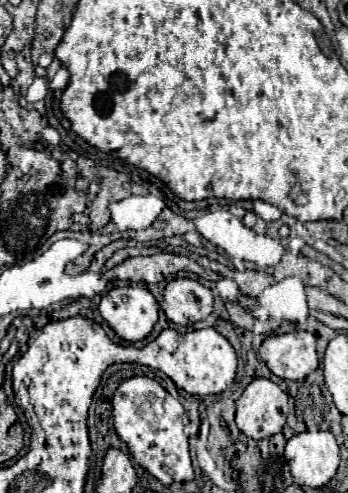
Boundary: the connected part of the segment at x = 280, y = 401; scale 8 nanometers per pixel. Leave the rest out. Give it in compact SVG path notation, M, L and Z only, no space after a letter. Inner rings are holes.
M255 378L237 400L235 422L245 436L263 440L281 432L287 412L287 394L269 378Z

